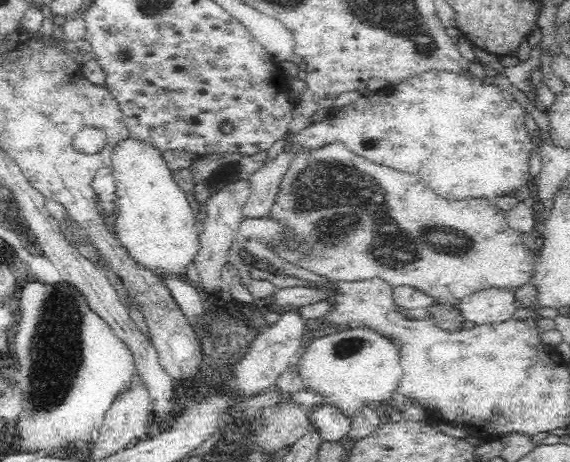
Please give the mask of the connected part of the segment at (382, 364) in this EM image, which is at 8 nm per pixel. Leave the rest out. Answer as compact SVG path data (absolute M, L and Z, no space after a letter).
M354 324L346 330L335 331L329 337L315 339L307 347L307 351L297 357L299 361L295 361L295 366L305 378L306 386L320 391L326 396L324 401L338 403L342 409L352 416L355 413L355 409L361 407L363 401L373 401L373 399L378 401L383 401L383 399L391 400L390 395L397 389L399 380L404 372L402 370L401 356L402 345L396 337L386 335L386 333L382 333L382 331L378 331L378 329L370 327L370 325Z

